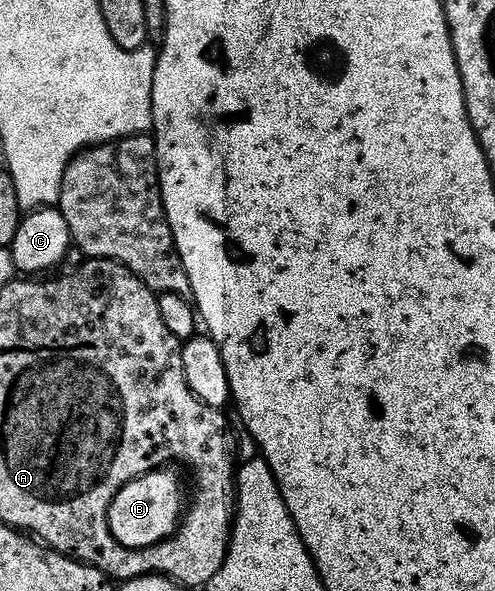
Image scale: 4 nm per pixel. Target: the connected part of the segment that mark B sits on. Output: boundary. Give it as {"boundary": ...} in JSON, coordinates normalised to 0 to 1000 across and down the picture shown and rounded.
{"boundary":[[[347,794],[299,797],[293,804],[271,807],[230,841],[218,856],[218,893],[222,902],[248,926],[301,926],[305,919],[323,919],[356,897],[368,870],[368,838],[364,844],[364,810]]]}

